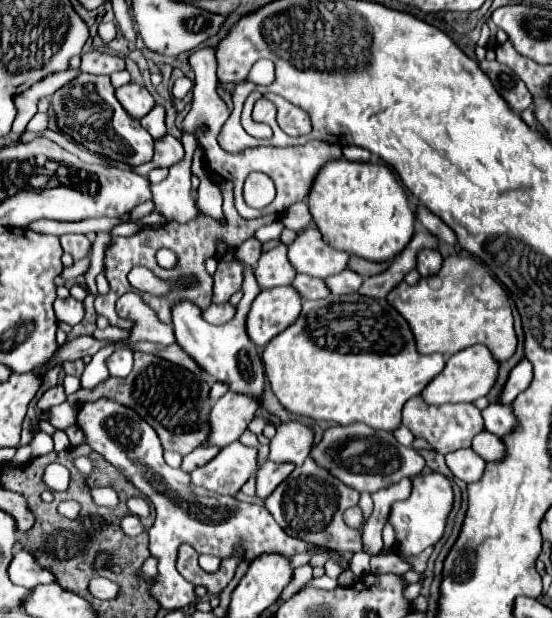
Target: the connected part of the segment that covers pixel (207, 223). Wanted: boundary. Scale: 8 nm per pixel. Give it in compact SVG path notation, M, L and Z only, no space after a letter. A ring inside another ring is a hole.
M225 180L225 182L221 182L219 186L221 186L221 190L223 190L223 216L225 216L225 222L213 220L211 216L199 212L197 218L191 220L191 222L187 222L187 224L169 222L169 224L165 224L165 226L161 226L161 228L151 228L151 226L149 226L149 228L143 228L143 230L139 230L137 234L133 234L133 236L129 236L129 238L121 238L121 236L113 238L111 246L105 250L105 252L107 252L107 254L105 254L105 274L107 274L107 280L109 280L109 292L107 292L105 296L97 296L97 298L95 298L95 310L97 310L99 316L105 316L111 326L117 326L117 328L123 329L131 328L131 320L123 320L123 318L117 316L117 312L115 312L115 302L117 302L117 298L123 296L125 292L133 292L133 290L135 290L135 288L129 284L129 280L127 280L127 274L129 274L129 270L131 270L133 266L145 266L145 268L149 268L157 278L169 280L169 282L181 282L181 280L193 278L193 282L191 282L189 286L185 286L185 288L173 288L173 290L171 290L169 294L165 294L165 296L153 296L153 294L149 294L149 292L141 292L141 290L139 290L139 296L159 314L159 318L161 318L163 322L171 322L171 318L169 318L169 308L171 308L171 304L175 302L175 300L173 300L173 292L179 292L179 294L183 294L183 298L193 300L201 310L209 308L209 304L211 304L211 292L213 292L213 278L205 272L205 260L215 256L215 252L217 252L217 242L221 240L221 242L225 242L229 248L235 250L235 248L239 248L247 238L251 238L253 232L255 232L259 226L265 226L265 224L271 224L271 222L277 220L275 214L263 216L263 218L257 218L257 220L245 220L245 218L241 218L239 212L235 210L235 206L233 206L233 184L231 184L229 180ZM159 248L169 248L169 250L173 250L173 252L177 254L177 258L179 258L177 268L173 268L171 272L167 272L167 270L163 270L161 266L155 264L155 252L157 252Z

